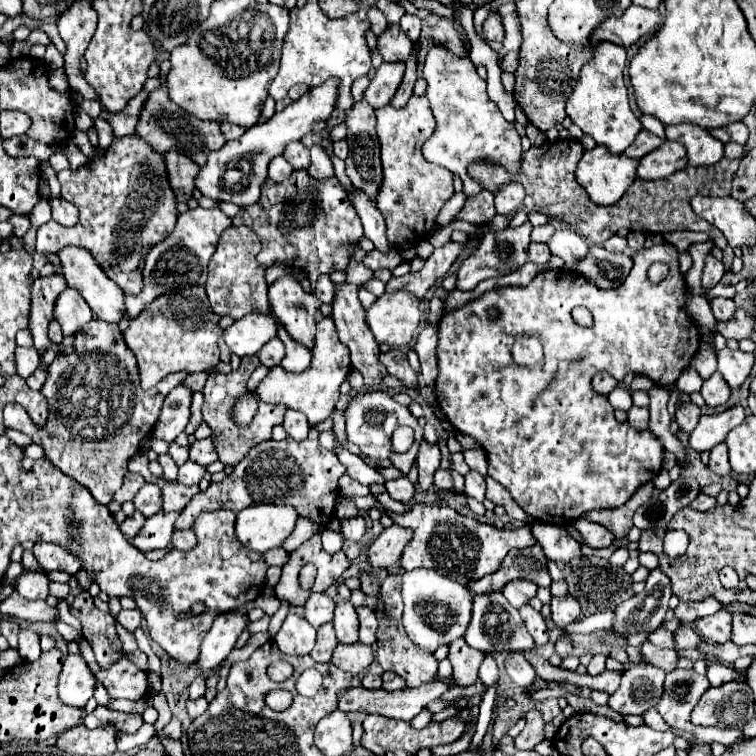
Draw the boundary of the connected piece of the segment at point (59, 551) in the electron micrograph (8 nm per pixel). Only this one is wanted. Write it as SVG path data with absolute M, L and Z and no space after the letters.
M38 542L34 546L34 556L38 558L40 566L50 572L50 570L62 570L62 572L68 572L70 576L78 574L82 570L82 562L76 554L64 550L62 546L58 544L50 544L50 542Z

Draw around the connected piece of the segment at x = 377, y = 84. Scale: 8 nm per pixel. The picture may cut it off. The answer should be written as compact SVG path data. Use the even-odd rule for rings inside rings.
M394 62L394 64L382 64L374 78L370 80L370 86L364 92L364 100L372 108L388 106L402 82L404 76L404 62Z

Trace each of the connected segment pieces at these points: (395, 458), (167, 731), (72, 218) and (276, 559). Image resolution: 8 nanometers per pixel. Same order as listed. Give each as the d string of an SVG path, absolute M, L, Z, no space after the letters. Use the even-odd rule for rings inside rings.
M368 390L368 392L360 392L356 394L348 406L346 406L346 412L344 412L344 420L346 420L346 434L348 434L348 440L358 444L360 450L374 458L374 460L384 460L384 458L390 458L392 464L402 472L402 474L408 474L410 466L414 464L416 456L418 456L418 450L420 450L420 442L422 442L422 428L418 424L418 420L410 414L410 410L402 404L398 404L388 392L384 390ZM398 426L412 426L414 432L416 432L416 440L412 444L412 448L404 454L394 454L390 450L390 436L392 432L398 428Z
M172 718L172 720L168 722L168 726L158 732L158 738L160 738L160 740L164 740L164 738L180 740L180 720L178 720L178 718Z
M48 198L52 220L56 220L62 226L74 226L78 222L78 208L66 202L64 198Z
M272 548L268 552L264 552L264 560L270 564L270 566L282 566L286 562L286 550L282 548Z

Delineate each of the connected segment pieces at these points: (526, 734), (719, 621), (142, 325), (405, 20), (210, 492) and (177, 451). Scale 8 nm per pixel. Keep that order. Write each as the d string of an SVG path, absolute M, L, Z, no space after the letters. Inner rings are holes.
M537 710L529 711L526 714L526 725L520 736L514 738L514 744L518 750L533 750L534 742L540 744L544 740L544 720L542 720L542 714ZM524 740L528 744L524 744Z
M720 610L712 616L694 620L694 626L706 642L728 642L732 630L732 616L726 610Z
M194 286L174 294L162 294L150 302L124 332L126 346L138 358L142 390L150 390L156 386L156 382L172 372L192 374L216 366L220 362L218 338L222 336L218 322L220 316L210 310L204 286Z
M404 14L402 20L400 20L400 28L408 34L408 38L412 42L418 42L420 38L420 28L422 28L422 20L418 16L412 16L412 14Z
M310 428L306 440L296 442L286 436L284 440L266 440L254 446L236 466L230 476L222 482L212 482L208 490L196 494L188 506L180 512L176 520L176 530L190 528L194 518L200 512L214 512L220 508L230 508L232 512L240 512L248 506L258 504L280 504L294 506L298 516L304 516L318 524L318 528L326 528L326 524L334 516L334 504L338 498L338 478L346 472L336 454L324 450L318 442L318 430Z
M172 442L172 444L170 444L168 454L172 456L172 460L174 460L178 466L180 466L180 464L184 464L184 462L188 460L188 448L180 448L176 442Z

